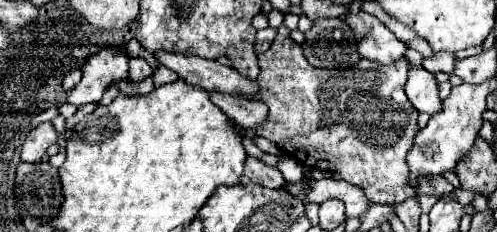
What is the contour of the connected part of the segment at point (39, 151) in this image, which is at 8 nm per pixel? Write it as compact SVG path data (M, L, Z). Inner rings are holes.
M42 123L36 129L32 129L22 145L20 159L24 163L36 163L44 157L46 149L58 141L58 133L52 127L52 123Z

